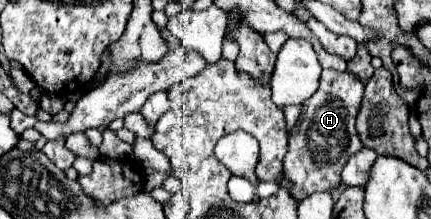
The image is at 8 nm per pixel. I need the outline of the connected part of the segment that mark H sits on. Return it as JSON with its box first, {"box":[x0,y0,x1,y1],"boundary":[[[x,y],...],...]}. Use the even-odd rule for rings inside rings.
{"box":[283,70,363,200],"boundary":[[[323,70],[317,92],[303,104],[301,118],[289,134],[289,150],[283,158],[283,178],[289,180],[291,194],[299,200],[313,192],[331,192],[341,186],[341,170],[349,156],[363,148],[355,130],[355,118],[361,108],[363,82],[349,72]]]}

